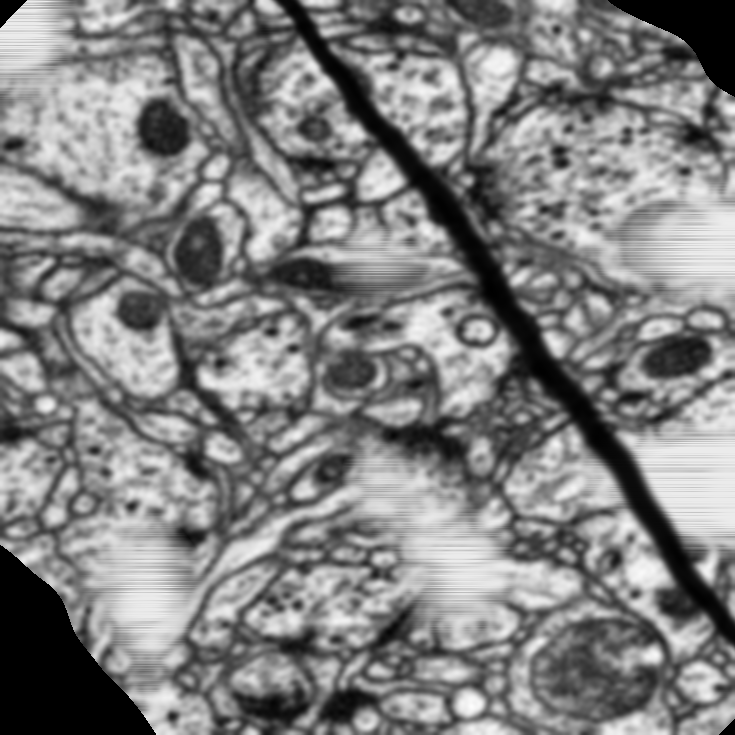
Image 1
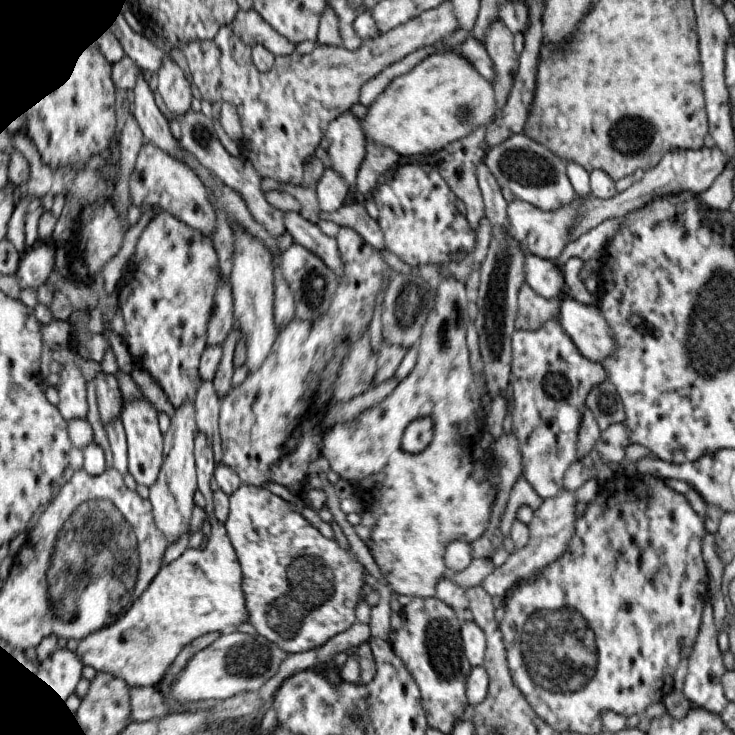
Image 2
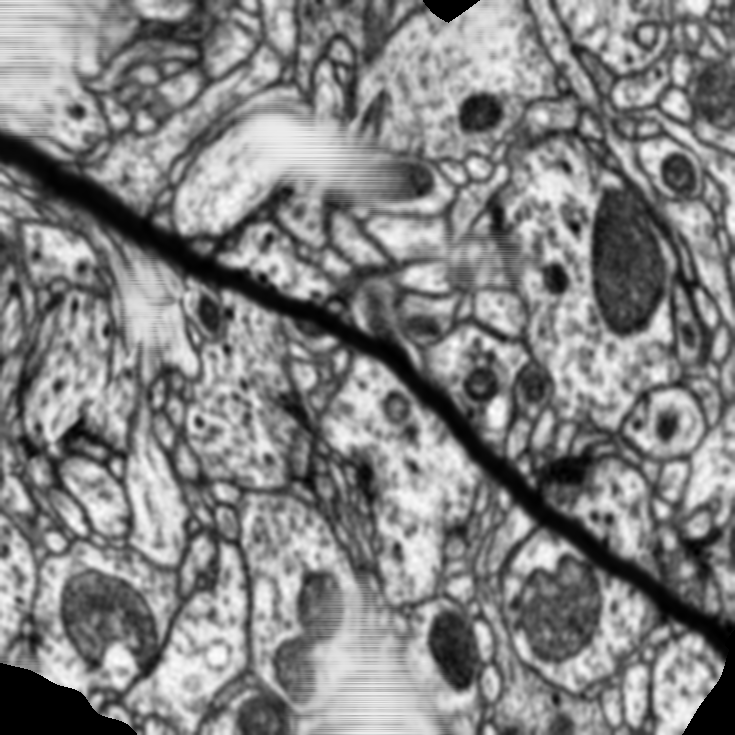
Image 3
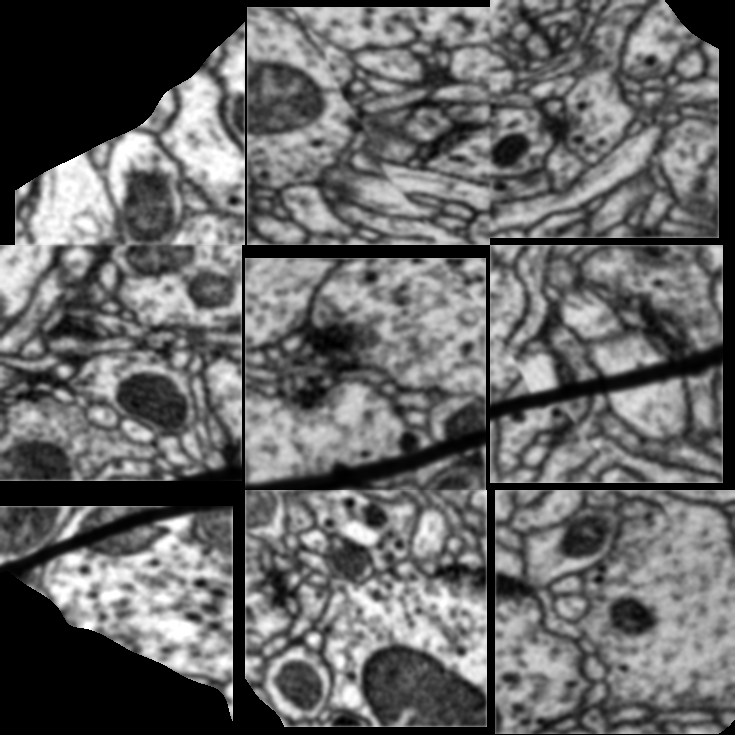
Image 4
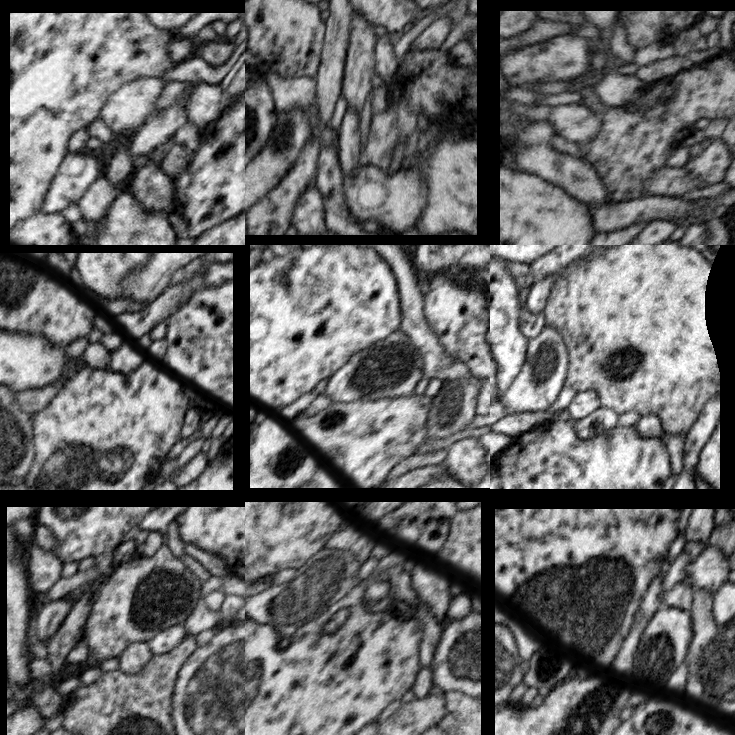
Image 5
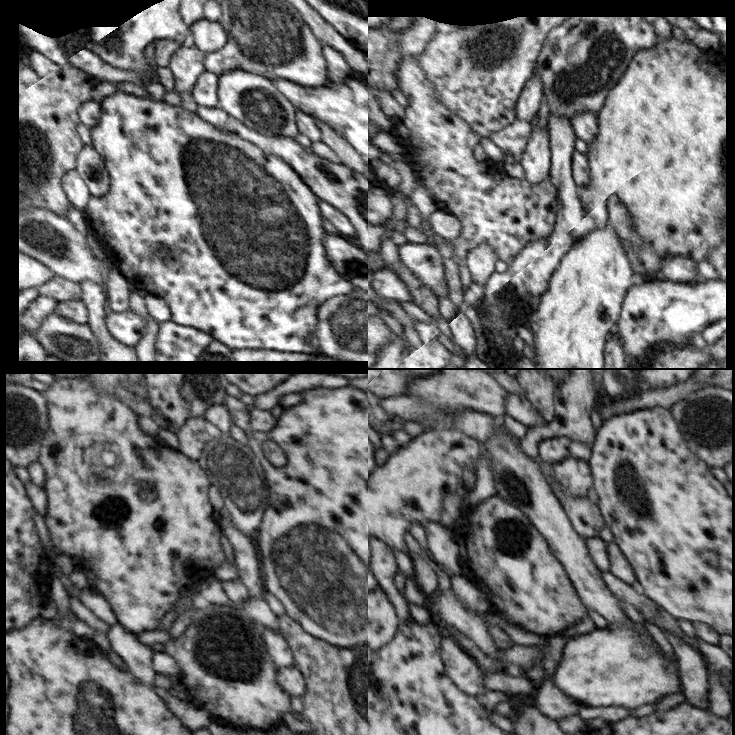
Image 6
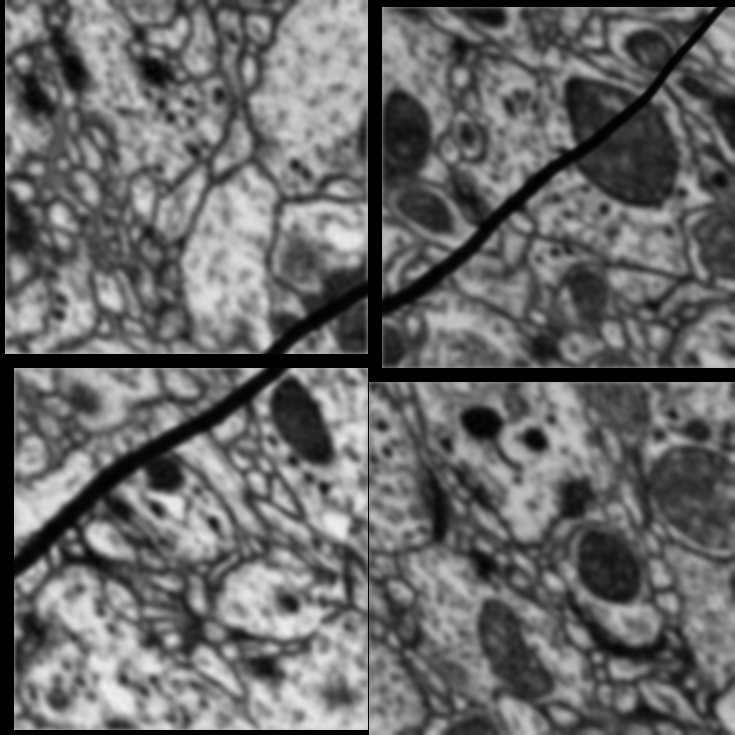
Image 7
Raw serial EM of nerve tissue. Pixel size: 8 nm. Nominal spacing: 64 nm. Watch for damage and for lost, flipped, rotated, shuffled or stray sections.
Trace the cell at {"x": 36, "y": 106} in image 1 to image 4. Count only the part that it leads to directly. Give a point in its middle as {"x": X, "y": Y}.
{"x": 671, "y": 610}

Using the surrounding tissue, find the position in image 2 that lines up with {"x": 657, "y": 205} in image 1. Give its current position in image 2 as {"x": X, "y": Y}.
{"x": 594, "y": 642}

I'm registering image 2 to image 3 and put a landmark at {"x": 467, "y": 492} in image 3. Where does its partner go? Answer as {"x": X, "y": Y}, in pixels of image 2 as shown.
{"x": 479, "y": 519}

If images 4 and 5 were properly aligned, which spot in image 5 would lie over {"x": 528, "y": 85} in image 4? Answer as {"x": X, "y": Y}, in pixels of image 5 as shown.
{"x": 229, "y": 83}

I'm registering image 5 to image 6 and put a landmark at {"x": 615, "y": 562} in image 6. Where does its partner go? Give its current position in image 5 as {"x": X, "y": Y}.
{"x": 224, "y": 268}

